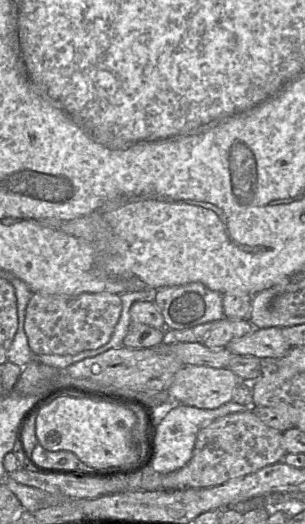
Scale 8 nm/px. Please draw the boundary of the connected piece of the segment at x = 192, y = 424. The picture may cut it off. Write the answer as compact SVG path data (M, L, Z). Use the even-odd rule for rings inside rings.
M227 402L215 409L200 409L193 406L174 403L168 407L159 419L155 445L156 456L150 466L160 474L167 474L183 468L192 458L198 432L214 420L232 413L242 413L251 410L251 406Z

